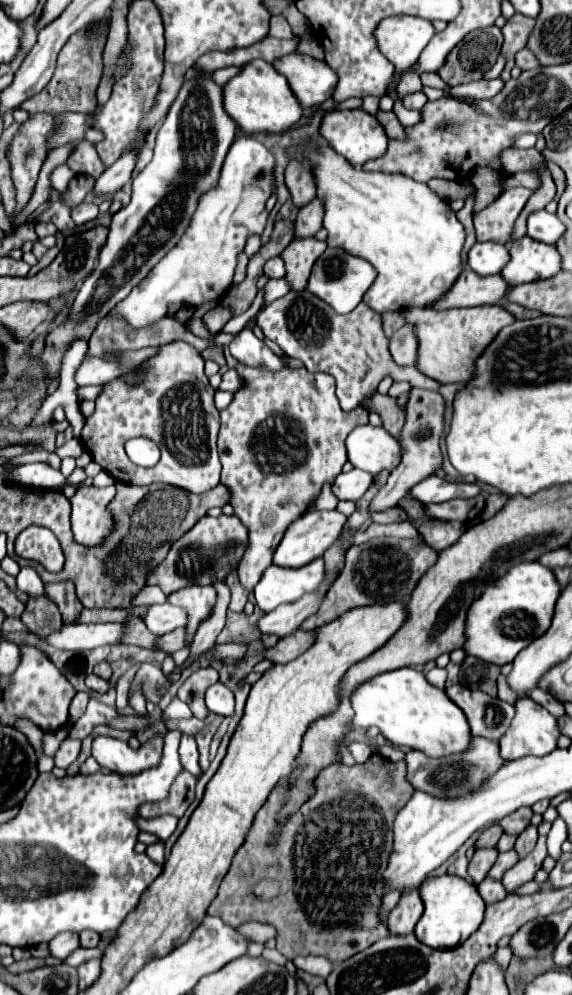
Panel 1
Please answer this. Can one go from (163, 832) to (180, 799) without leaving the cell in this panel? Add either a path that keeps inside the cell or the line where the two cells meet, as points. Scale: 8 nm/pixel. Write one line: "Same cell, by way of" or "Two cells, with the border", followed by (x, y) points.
Two cells, with the border (139, 816), (142, 816), (144, 819), (154, 819), (154, 817), (159, 817), (162, 815), (173, 815), (174, 817), (179, 818)

